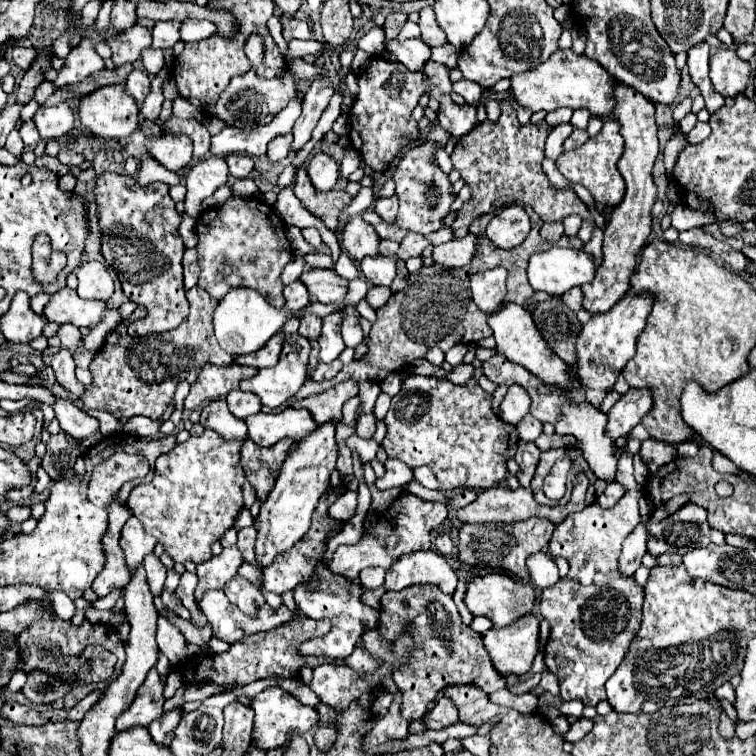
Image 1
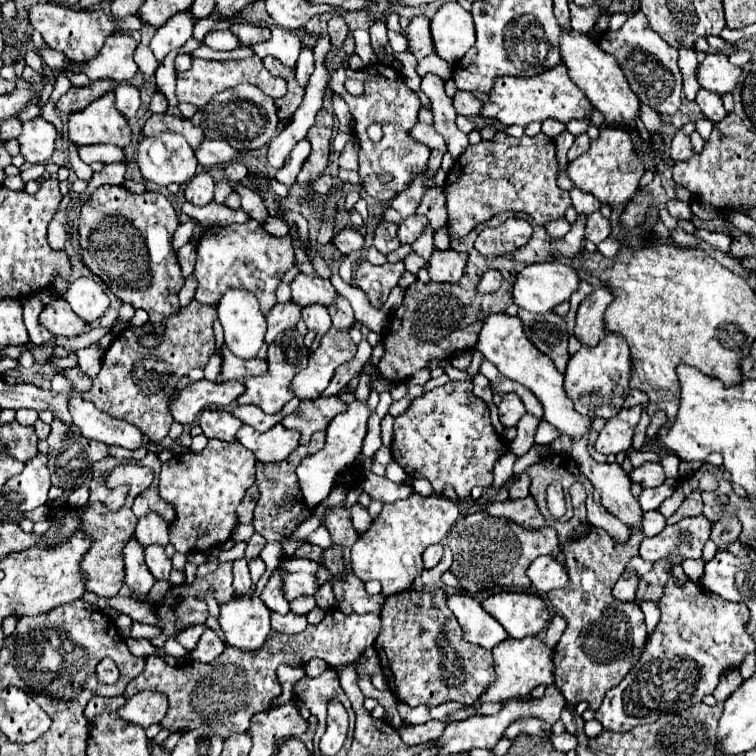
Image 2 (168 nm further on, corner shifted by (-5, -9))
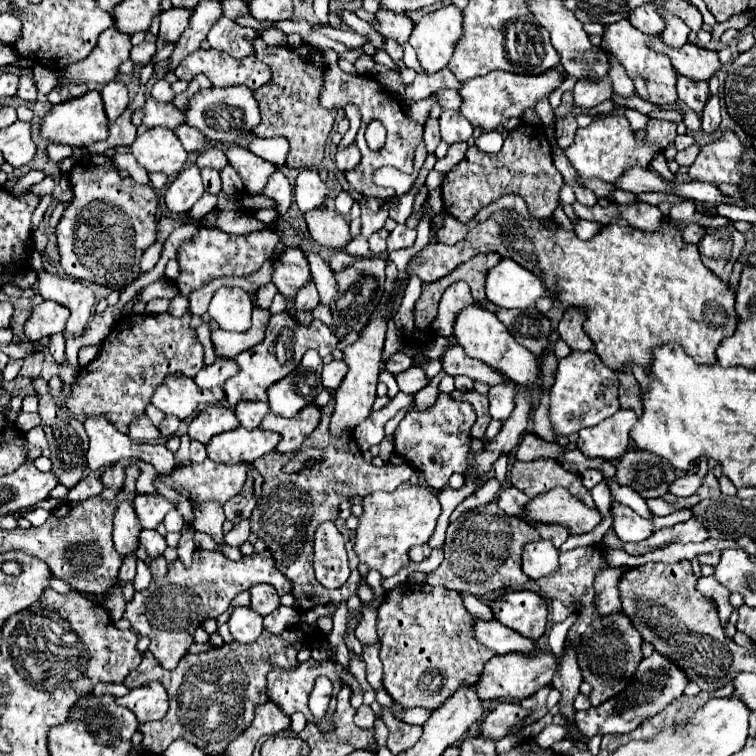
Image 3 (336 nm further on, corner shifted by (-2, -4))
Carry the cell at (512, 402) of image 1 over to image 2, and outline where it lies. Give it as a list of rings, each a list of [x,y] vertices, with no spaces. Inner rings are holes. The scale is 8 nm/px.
[[[515,393],[503,395],[503,401],[499,405],[499,419],[501,419],[503,427],[515,427],[525,413],[527,413],[525,405]]]

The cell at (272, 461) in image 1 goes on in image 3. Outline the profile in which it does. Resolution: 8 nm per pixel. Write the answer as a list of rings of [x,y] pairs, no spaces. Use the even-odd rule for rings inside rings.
[[[334,398],[322,408],[322,422],[320,426],[308,436],[304,442],[304,448],[320,448],[326,454],[326,462],[316,464],[312,470],[304,470],[302,474],[284,474],[282,466],[288,462],[288,454],[280,452],[268,452],[260,460],[256,460],[252,466],[262,474],[264,484],[262,484],[262,496],[258,500],[258,506],[254,508],[250,522],[252,522],[252,532],[264,540],[266,548],[270,550],[276,568],[288,576],[292,582],[292,594],[294,594],[294,606],[298,612],[310,610],[316,604],[338,604],[348,600],[350,596],[356,594],[356,586],[360,580],[360,572],[356,570],[358,558],[352,552],[354,548],[354,534],[346,528],[346,522],[338,518],[338,506],[344,500],[350,500],[352,496],[368,496],[376,490],[382,492],[392,492],[396,490],[402,482],[410,480],[414,470],[410,464],[400,464],[400,466],[372,466],[362,460],[362,452],[356,446],[356,440],[352,438],[350,432],[342,432],[338,438],[330,434],[330,416],[334,412]],[[332,520],[336,522],[340,534],[346,538],[346,550],[348,550],[348,560],[350,560],[350,578],[344,586],[336,590],[328,590],[322,584],[316,582],[314,570],[312,570],[312,554],[314,554],[314,532],[316,528],[324,522]]]

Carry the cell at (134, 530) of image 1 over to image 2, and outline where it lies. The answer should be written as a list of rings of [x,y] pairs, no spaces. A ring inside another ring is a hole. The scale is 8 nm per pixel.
[[[155,513],[141,517],[135,529],[137,543],[147,549],[149,545],[167,545],[169,543],[169,525]]]

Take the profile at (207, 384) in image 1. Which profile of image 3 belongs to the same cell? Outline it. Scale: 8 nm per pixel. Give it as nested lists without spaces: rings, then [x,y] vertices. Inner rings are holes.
[[[168,374],[152,394],[150,404],[154,404],[164,414],[174,414],[180,420],[186,420],[198,410],[198,406],[218,404],[222,400],[224,390],[220,386],[212,390],[200,390],[192,378]]]

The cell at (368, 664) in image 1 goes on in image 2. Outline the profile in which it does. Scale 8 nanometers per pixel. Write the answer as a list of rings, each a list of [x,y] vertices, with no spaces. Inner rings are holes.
[[[327,611],[319,625],[307,625],[307,629],[297,635],[271,631],[271,637],[267,637],[263,647],[257,651],[241,651],[227,645],[225,651],[211,663],[189,661],[185,665],[169,667],[159,655],[149,655],[143,673],[131,681],[125,697],[133,697],[141,689],[159,691],[169,697],[169,711],[161,721],[163,727],[169,731],[179,731],[197,727],[203,721],[211,721],[211,725],[219,725],[219,733],[223,733],[223,739],[227,739],[231,733],[249,729],[251,717],[257,711],[267,709],[269,701],[281,693],[281,683],[277,677],[279,665],[303,667],[313,657],[327,661],[329,667],[351,665],[361,657],[367,645],[374,645],[380,628],[381,619],[375,613],[345,615],[341,611]]]

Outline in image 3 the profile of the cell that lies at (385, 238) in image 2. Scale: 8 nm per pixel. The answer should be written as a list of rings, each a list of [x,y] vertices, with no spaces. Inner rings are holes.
[[[378,230],[374,232],[370,238],[368,238],[368,246],[370,246],[370,252],[374,254],[384,254],[386,252],[386,238],[388,238],[388,230]]]

